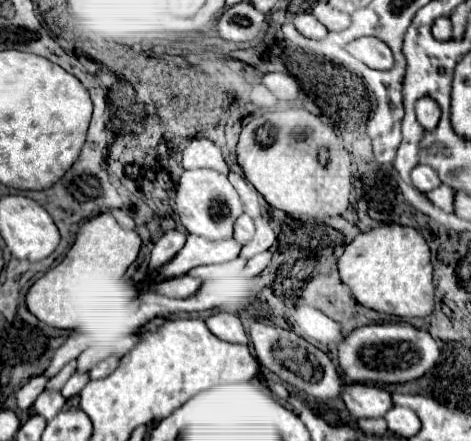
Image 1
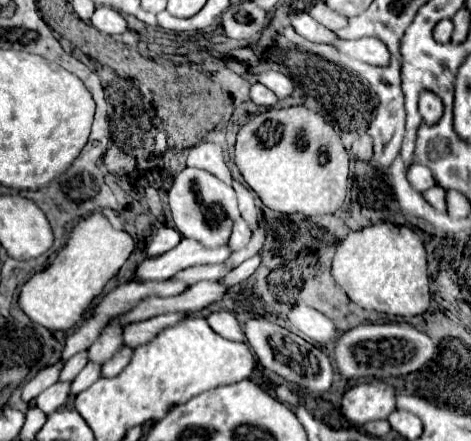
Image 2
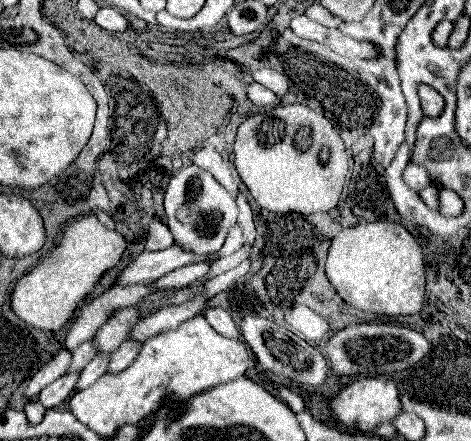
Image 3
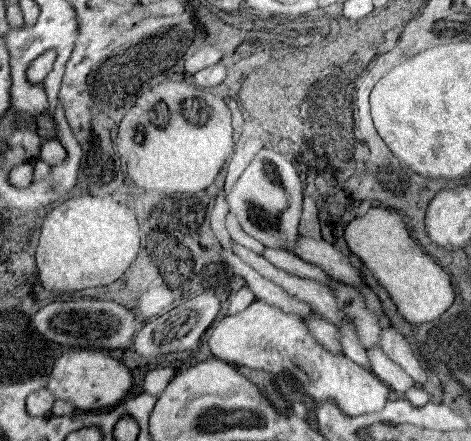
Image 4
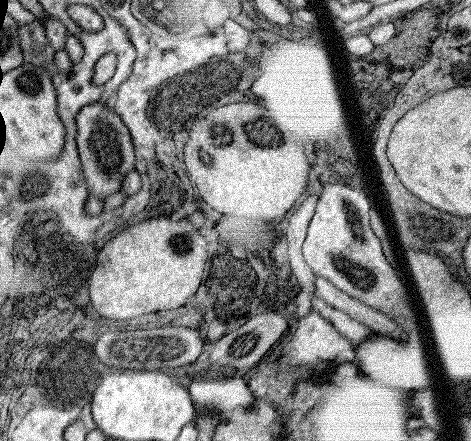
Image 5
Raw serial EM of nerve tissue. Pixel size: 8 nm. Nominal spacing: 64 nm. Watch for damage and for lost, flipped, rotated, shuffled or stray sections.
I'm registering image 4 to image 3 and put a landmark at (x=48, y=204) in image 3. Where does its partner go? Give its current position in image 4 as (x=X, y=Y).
(x=414, y=195)

